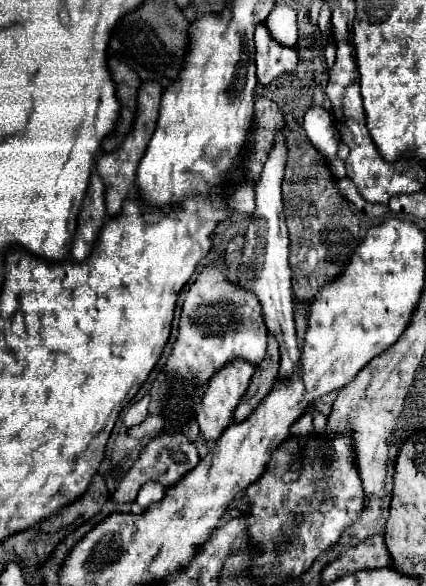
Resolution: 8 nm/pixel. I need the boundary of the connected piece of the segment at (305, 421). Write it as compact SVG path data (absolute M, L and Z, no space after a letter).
M308 411L308 413L304 413L294 425L292 425L292 435L310 435L310 433L314 433L314 429L312 429L312 413Z

